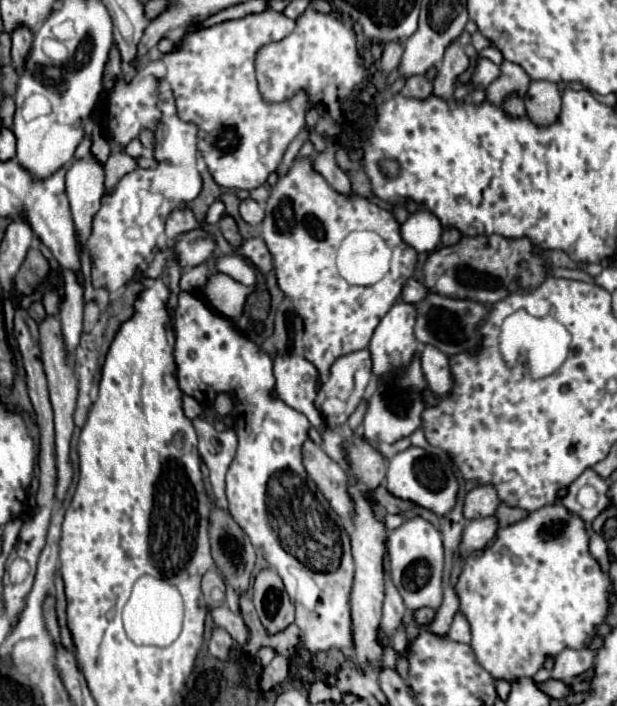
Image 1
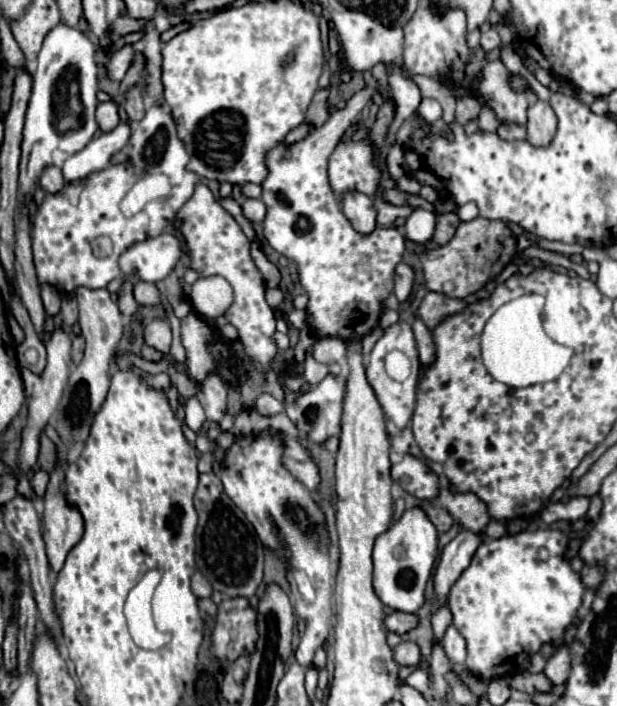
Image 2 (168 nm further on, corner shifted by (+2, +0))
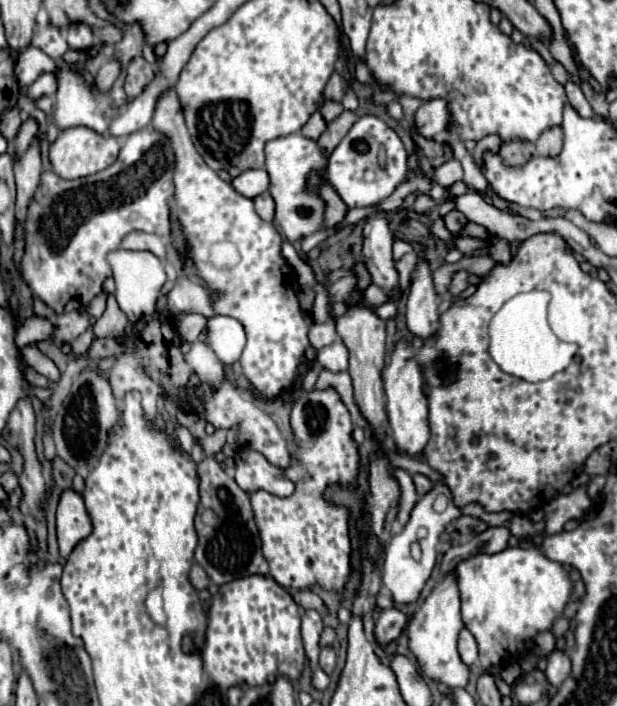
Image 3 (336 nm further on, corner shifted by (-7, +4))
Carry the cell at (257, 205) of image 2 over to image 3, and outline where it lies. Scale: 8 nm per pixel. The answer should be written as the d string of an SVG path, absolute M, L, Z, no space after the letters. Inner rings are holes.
M269 191L257 195L253 201L255 201L257 215L261 219L265 219L265 221L273 221L273 217L275 217L275 203L273 203L273 197L269 195Z

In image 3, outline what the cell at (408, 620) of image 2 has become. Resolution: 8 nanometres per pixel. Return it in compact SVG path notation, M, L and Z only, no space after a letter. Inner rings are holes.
M395 607L383 609L377 617L377 623L375 623L377 643L381 647L387 647L391 641L395 641L403 633L405 625L407 625L407 617L399 609L395 609Z

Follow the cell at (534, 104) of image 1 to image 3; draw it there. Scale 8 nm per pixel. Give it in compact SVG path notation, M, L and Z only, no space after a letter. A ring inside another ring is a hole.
M553 127L553 129L545 131L537 139L535 147L537 147L537 153L541 157L557 157L561 153L561 147L563 147L563 131L561 131L561 127Z

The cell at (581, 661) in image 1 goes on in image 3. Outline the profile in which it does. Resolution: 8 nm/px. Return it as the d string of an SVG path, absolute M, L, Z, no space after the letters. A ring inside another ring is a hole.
M555 649L555 651L549 653L547 661L549 663L547 663L547 669L545 669L545 677L551 685L559 687L569 677L569 671L571 671L569 657L561 649Z

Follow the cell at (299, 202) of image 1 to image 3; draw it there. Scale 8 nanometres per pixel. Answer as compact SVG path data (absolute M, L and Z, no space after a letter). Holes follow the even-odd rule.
M291 133L281 139L273 139L265 145L265 169L269 173L269 193L275 201L275 219L281 225L283 235L289 241L307 237L321 229L325 203L315 193L307 191L307 177L315 169L325 169L327 157L319 149L317 141L303 137L301 133Z

